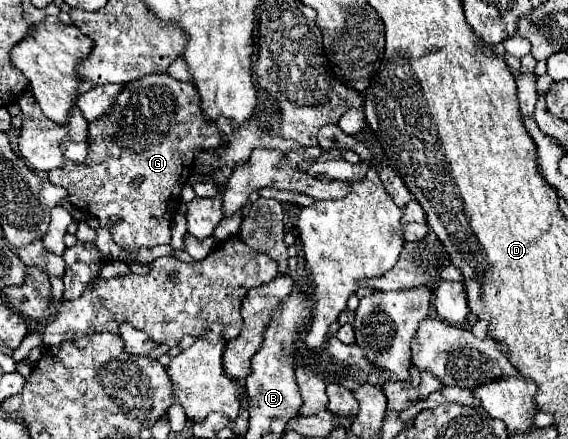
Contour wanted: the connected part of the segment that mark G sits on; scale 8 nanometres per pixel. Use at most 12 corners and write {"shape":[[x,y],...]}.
{"shape":[[148,75],[48,173],[122,249],[170,241],[200,131],[190,83]]}

